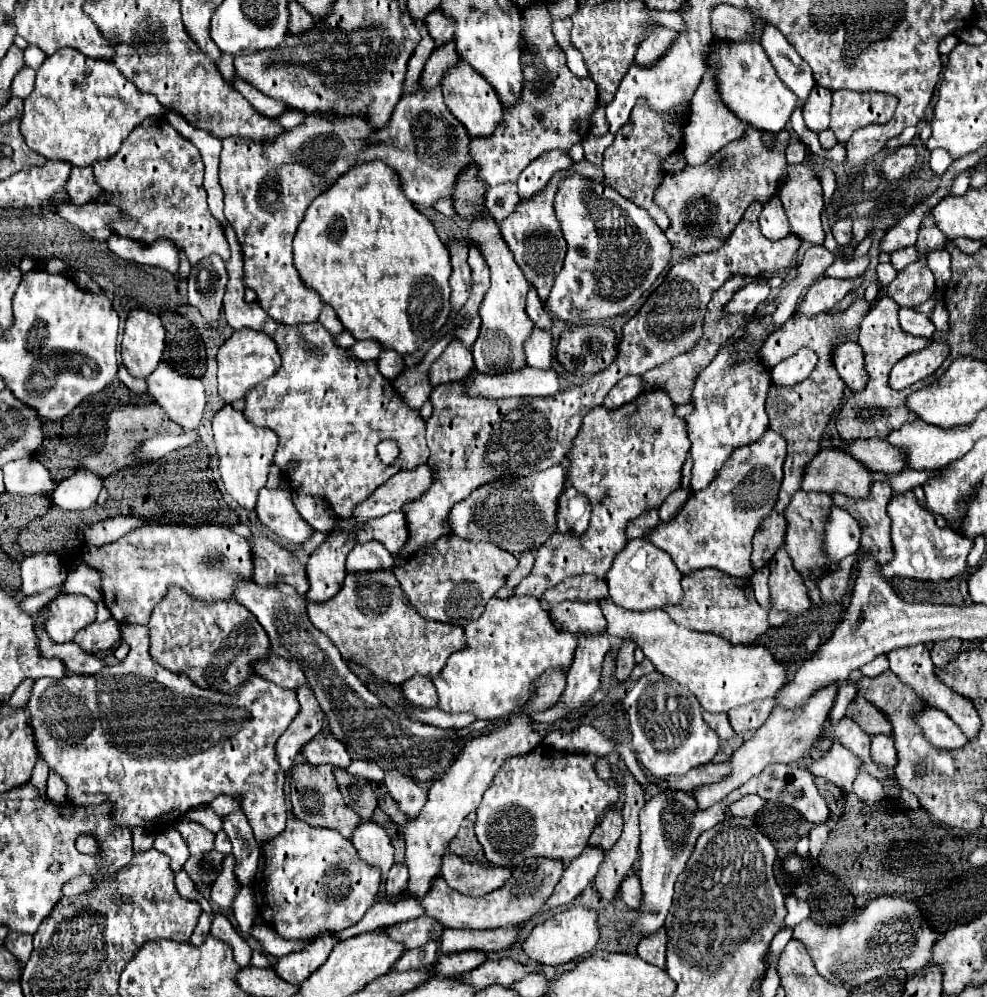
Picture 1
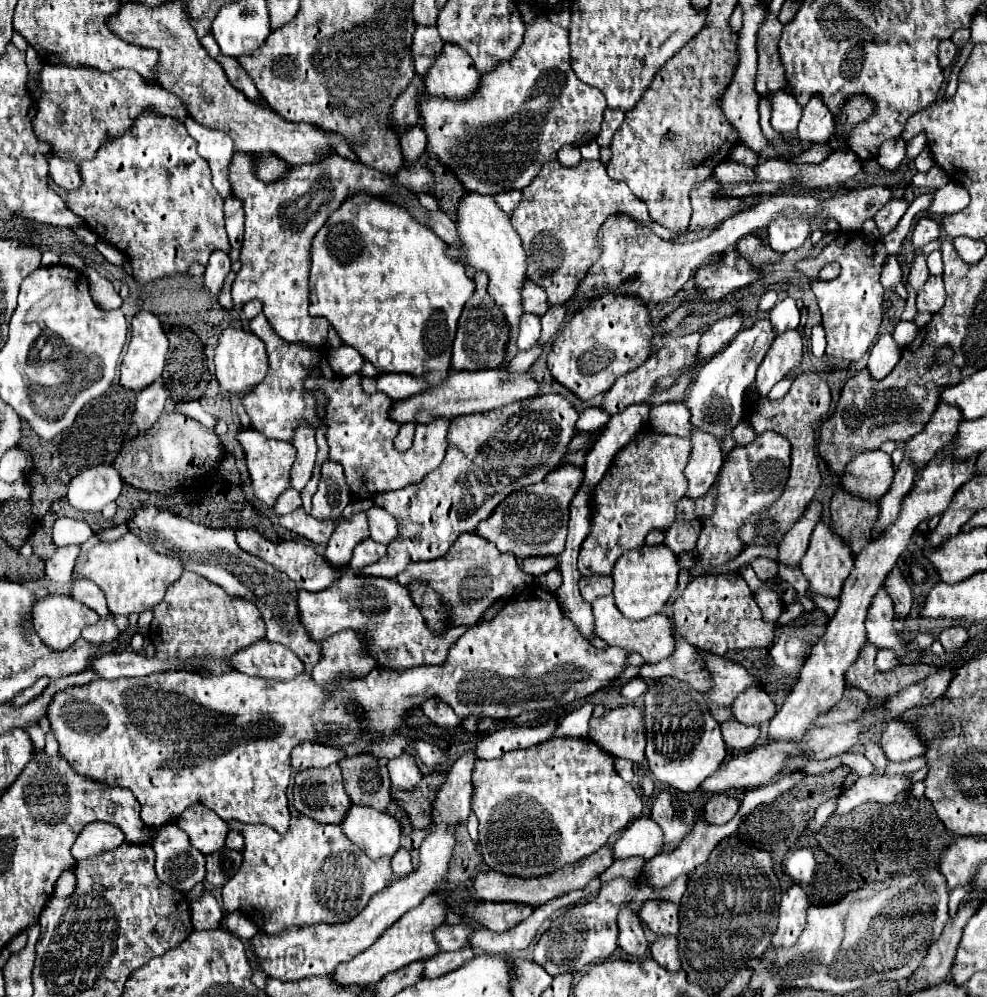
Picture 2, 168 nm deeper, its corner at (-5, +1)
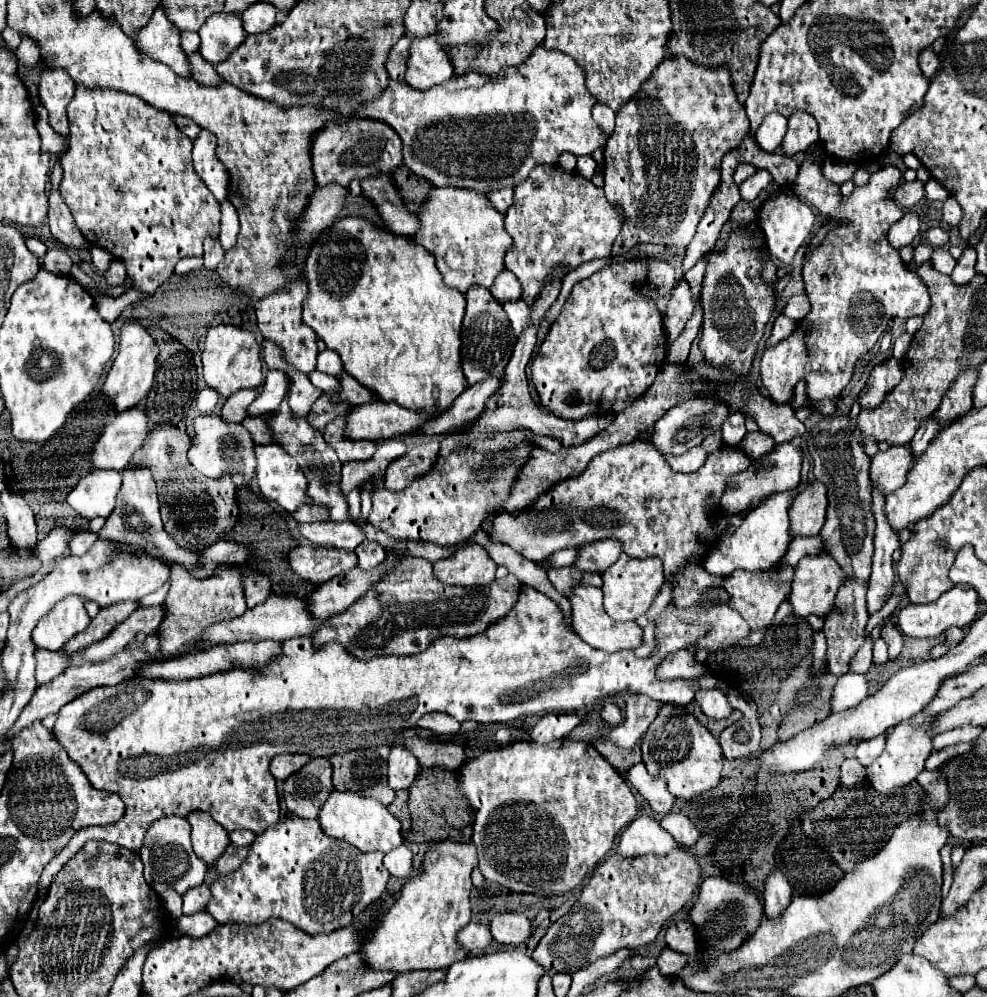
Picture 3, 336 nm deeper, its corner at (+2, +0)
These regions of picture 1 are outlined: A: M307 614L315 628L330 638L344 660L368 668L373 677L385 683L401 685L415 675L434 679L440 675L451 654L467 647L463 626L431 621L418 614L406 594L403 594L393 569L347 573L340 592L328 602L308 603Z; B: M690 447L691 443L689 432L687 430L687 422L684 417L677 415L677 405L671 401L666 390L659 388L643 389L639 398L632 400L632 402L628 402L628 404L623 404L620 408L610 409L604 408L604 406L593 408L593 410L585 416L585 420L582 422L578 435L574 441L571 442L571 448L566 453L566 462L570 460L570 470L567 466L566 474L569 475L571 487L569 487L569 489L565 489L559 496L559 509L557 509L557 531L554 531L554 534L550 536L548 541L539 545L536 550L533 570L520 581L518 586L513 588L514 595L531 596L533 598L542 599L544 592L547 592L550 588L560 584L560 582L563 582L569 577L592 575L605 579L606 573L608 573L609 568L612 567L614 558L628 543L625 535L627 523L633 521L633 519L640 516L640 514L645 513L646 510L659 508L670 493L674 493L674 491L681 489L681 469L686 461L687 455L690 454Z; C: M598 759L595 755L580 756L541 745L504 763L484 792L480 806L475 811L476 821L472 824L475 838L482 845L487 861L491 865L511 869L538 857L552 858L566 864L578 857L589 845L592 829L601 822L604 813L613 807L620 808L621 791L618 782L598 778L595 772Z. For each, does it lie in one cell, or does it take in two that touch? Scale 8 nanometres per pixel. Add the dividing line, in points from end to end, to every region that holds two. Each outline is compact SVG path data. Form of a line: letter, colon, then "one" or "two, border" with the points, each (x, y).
A: one
B: two, border (571, 487), (582, 493), (590, 504), (588, 525), (578, 535), (573, 532), (557, 531)
C: one

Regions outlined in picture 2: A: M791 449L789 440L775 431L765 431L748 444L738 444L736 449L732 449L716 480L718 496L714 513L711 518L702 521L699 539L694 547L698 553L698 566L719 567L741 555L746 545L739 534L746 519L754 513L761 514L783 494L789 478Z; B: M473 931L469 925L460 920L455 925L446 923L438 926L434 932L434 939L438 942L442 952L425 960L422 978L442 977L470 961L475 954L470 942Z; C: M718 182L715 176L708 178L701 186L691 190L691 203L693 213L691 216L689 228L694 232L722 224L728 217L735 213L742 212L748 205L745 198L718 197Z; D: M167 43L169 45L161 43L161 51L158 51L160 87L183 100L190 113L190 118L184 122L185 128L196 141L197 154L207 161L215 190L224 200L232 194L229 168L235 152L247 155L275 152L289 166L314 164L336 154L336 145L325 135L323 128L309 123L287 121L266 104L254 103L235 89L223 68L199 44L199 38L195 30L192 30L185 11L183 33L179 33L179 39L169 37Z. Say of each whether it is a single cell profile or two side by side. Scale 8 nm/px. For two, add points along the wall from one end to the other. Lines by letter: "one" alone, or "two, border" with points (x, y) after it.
A: one
B: two, border (470, 948), (466, 946), (457, 950), (442, 952)
C: one
D: two, border (190, 118), (208, 128), (222, 130), (233, 142), (235, 151)

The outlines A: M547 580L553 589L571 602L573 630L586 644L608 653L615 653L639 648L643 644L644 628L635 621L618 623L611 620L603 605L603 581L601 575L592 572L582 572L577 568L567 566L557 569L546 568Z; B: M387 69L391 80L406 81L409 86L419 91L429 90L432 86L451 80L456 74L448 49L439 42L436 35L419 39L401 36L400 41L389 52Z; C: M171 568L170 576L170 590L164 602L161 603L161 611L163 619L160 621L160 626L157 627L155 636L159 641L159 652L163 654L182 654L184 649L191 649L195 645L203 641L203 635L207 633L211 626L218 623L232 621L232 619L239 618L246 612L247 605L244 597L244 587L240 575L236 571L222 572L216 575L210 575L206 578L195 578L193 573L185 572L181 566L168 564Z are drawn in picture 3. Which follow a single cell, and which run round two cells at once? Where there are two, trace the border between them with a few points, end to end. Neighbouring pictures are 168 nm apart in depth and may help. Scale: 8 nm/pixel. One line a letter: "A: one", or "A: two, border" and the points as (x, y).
A: two, border (600, 588), (590, 585), (578, 585), (571, 592), (569, 598)
B: two, border (413, 39), (406, 59), (407, 68), (403, 77), (404, 80)
C: one

